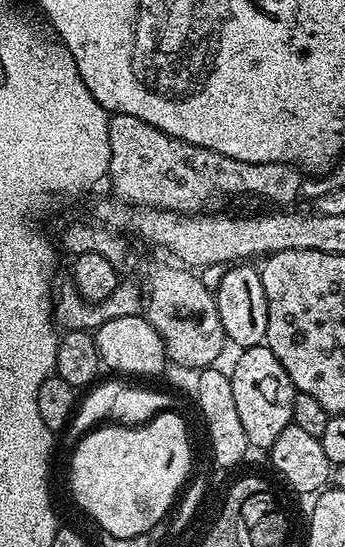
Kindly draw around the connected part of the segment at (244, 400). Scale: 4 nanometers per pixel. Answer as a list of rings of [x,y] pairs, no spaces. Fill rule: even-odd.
[[[268,347],[245,348],[239,355],[236,365],[230,368],[230,375],[242,430],[246,430],[246,438],[253,449],[271,450],[278,434],[282,434],[282,430],[292,423],[296,388],[290,382],[290,374],[286,374],[282,362],[274,358]]]

